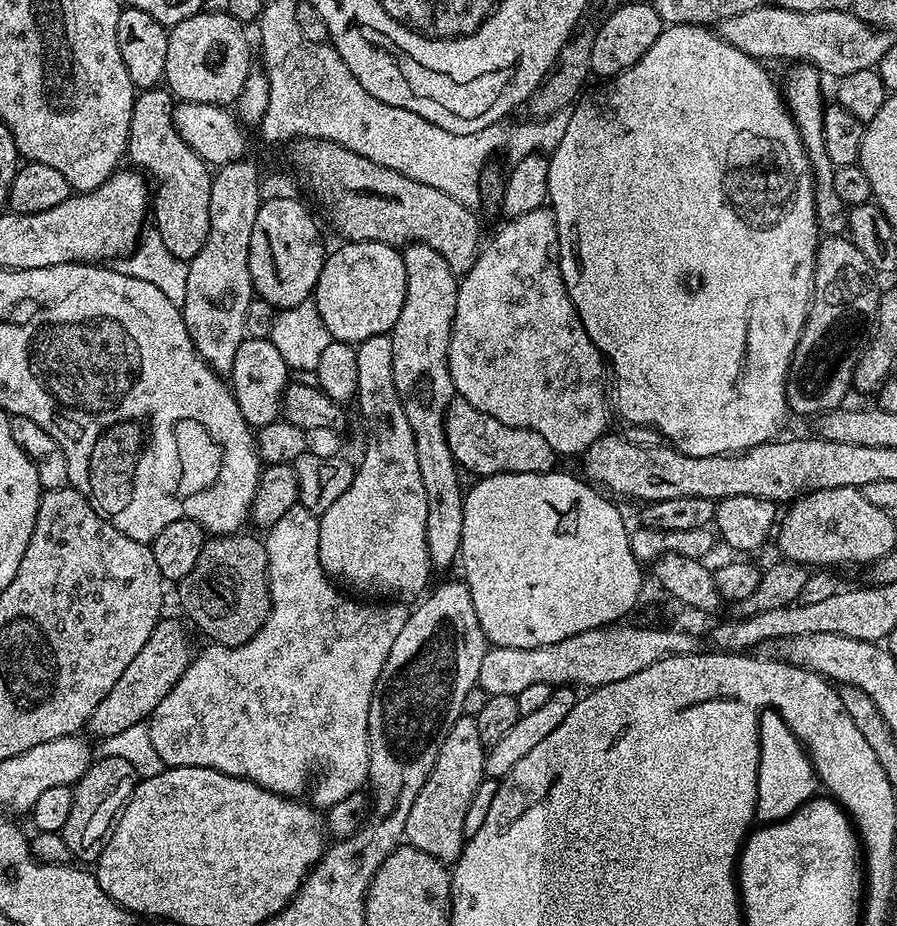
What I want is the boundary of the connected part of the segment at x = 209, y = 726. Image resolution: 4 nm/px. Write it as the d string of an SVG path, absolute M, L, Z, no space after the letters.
M299 506L286 510L274 526L267 529L263 537L268 555L268 589L270 590L270 614L250 642L246 642L237 648L227 648L221 644L209 643L195 653L188 661L184 673L178 678L178 682L158 702L146 723L150 730L150 738L154 742L154 750L158 750L158 758L169 768L209 768L218 770L222 774L230 774L234 778L242 778L262 786L279 796L286 796L290 800L298 800L305 804L311 804L317 810L327 810L342 798L349 794L361 791L368 782L368 719L370 718L370 702L376 689L378 678L382 674L382 666L386 666L386 658L390 658L390 649L402 626L408 621L409 605L404 602L364 602L359 604L351 595L345 594L324 572L322 562L318 558L318 530L320 518L310 510Z

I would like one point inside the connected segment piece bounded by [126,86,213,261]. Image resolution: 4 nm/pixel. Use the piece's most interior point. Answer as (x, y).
(181, 204)

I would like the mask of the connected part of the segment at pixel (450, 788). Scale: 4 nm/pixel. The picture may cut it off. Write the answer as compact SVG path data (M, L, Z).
M460 716L458 722L454 722L446 742L442 742L434 770L430 770L422 790L418 790L418 798L414 798L414 806L410 806L404 840L411 847L430 854L447 865L459 858L466 843L464 827L466 810L470 810L470 798L474 798L474 790L478 790L478 786L486 778L485 759L486 745L482 738L478 738L475 716Z

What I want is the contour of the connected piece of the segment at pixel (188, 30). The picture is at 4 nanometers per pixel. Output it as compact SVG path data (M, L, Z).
M227 11L195 12L190 18L171 25L166 46L166 70L163 83L177 101L202 102L221 106L235 105L246 74L254 67L245 25Z

